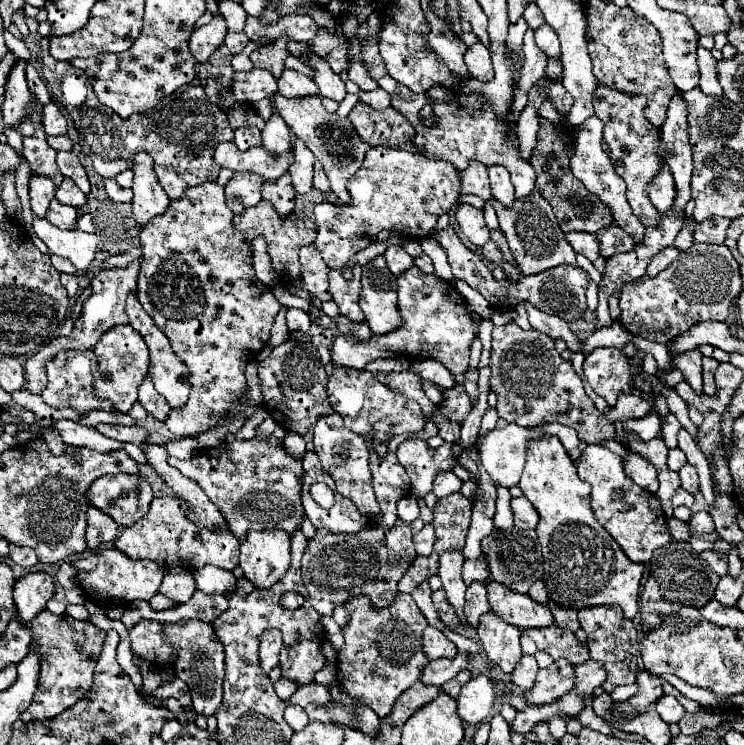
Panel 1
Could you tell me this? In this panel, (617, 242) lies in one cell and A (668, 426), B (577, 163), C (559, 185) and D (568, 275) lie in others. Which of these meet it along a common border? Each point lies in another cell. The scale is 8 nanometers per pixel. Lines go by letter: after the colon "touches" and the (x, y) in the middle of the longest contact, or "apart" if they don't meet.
A: apart
B: touches (626, 232)
C: touches (604, 227)
D: apart

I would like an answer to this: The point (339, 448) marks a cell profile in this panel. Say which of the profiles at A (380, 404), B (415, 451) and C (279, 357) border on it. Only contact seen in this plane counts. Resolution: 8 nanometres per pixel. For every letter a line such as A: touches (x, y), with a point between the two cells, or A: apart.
A: touches (347, 427)
B: apart
C: touches (319, 418)

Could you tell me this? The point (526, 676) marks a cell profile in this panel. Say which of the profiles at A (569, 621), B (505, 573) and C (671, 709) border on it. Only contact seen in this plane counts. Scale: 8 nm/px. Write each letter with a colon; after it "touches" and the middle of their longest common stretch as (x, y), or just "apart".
A: apart
B: apart
C: apart

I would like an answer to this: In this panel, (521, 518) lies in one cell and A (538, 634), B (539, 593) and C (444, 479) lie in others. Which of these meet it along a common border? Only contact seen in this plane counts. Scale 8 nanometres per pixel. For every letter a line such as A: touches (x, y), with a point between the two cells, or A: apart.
A: apart
B: apart
C: apart

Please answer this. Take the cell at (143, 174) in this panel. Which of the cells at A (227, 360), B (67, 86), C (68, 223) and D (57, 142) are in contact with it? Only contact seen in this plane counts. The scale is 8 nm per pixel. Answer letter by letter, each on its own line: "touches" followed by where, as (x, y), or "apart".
A: touches (157, 215)
B: touches (153, 169)
C: apart
D: apart

